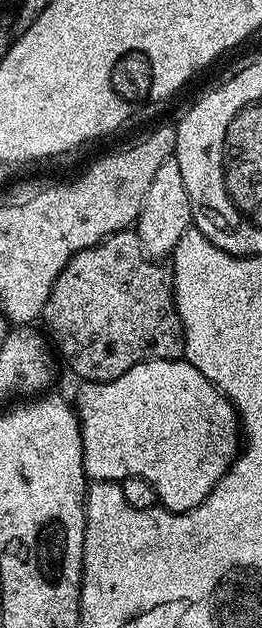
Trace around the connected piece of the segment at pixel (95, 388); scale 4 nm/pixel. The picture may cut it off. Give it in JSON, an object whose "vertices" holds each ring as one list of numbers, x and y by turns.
{"vertices":[[185,359,177,361,145,361,120,375,111,381,92,381,81,386,76,400,76,412,78,414,78,426,82,432,82,458,84,459,84,471,91,482,116,481,122,482,124,478,132,475,140,475,140,479,148,479,158,496,158,505,163,510,172,513,186,513,194,509,202,500,213,491,218,481,228,472,230,464,240,452,240,422,238,411,234,408,233,401,229,401,212,382,204,379,196,367,192,367]]}

